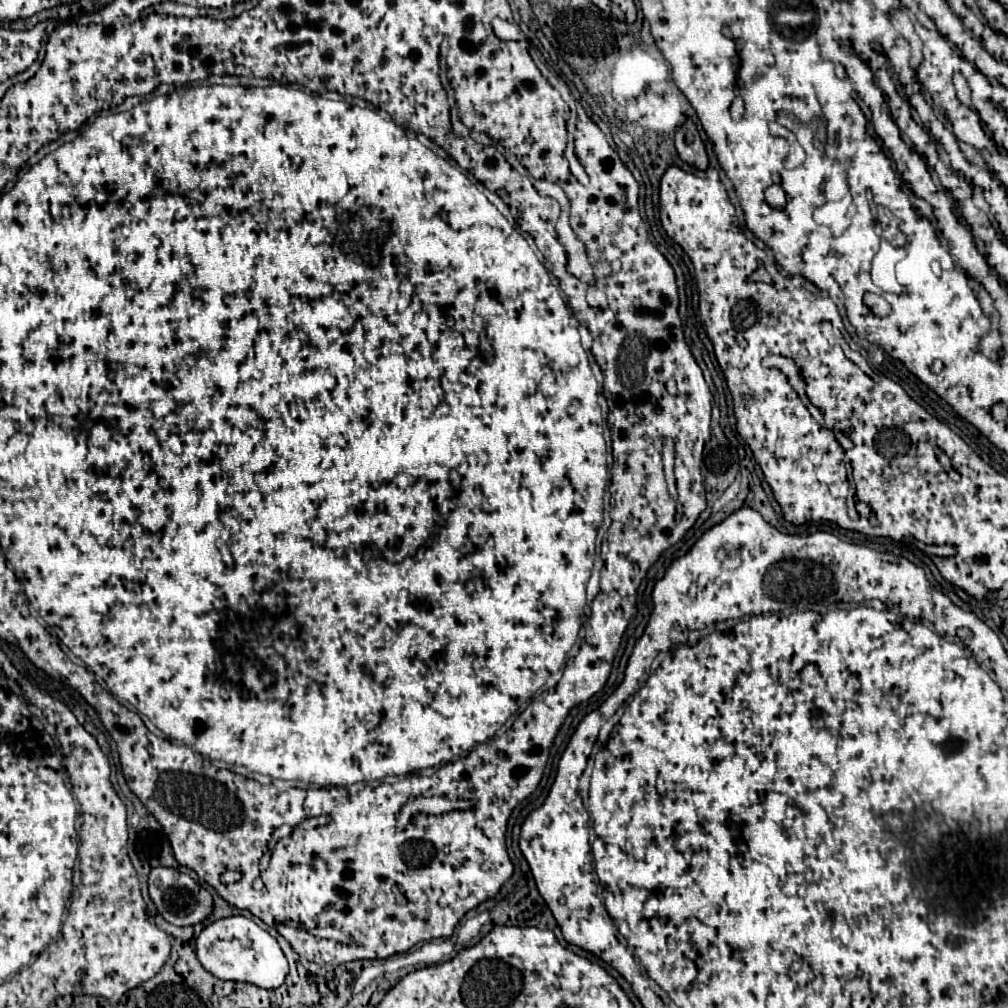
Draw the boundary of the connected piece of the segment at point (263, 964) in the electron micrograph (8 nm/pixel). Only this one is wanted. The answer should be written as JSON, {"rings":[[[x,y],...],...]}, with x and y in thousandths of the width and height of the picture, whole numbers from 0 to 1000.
{"rings":[[[242,909],[220,911],[206,917],[194,931],[194,946],[198,956],[218,972],[246,974],[258,980],[276,980],[286,966],[286,954],[278,937],[252,913]]]}

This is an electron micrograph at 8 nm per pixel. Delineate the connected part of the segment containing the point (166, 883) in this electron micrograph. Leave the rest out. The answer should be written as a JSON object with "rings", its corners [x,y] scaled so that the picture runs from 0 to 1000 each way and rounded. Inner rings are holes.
{"rings":[[[163,859],[153,861],[149,865],[147,881],[149,881],[149,891],[155,897],[161,911],[173,919],[190,919],[190,917],[202,915],[210,907],[210,901],[212,901],[210,887],[200,879],[196,879],[187,867],[181,867],[173,861],[163,861]]]}

